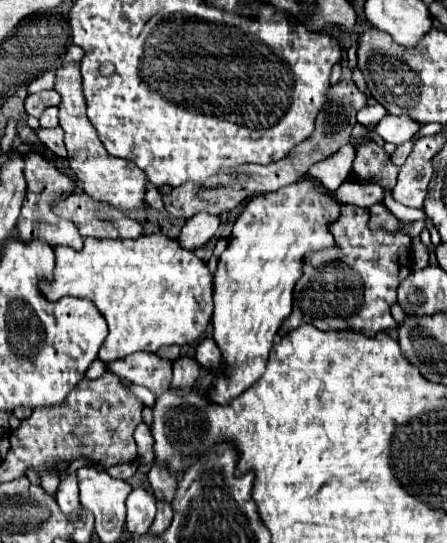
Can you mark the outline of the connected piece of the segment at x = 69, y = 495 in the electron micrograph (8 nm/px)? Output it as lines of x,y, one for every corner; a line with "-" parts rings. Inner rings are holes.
72,471
64,481
60,481
60,487
56,491
56,501
62,509
62,513
80,513
82,505
78,499
78,483
76,483
76,473

